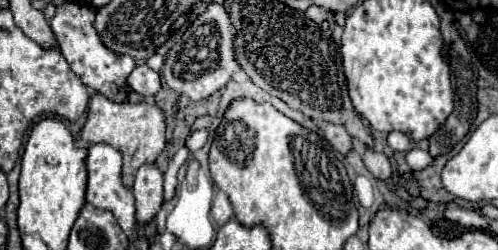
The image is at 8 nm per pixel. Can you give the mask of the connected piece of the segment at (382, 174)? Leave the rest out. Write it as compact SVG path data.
M366 149L366 155L362 157L366 169L380 181L386 181L392 177L392 165L388 161L388 157L376 149Z

